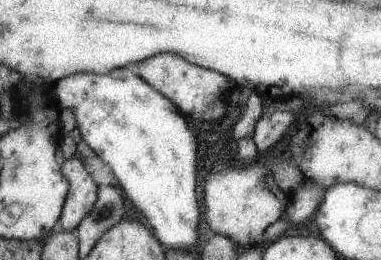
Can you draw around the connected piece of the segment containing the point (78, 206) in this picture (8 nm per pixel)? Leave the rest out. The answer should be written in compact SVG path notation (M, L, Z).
M77 153L64 161L60 172L69 185L58 227L74 231L78 223L92 210L96 202L97 186L85 169L84 159Z

